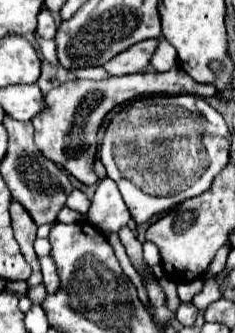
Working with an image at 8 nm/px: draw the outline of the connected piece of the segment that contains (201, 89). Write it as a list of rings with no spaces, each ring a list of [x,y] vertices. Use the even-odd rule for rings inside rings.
[[[173,68],[169,72],[139,72],[129,76],[113,76],[107,80],[69,80],[61,86],[53,88],[47,94],[47,108],[43,114],[33,118],[35,126],[35,144],[57,166],[65,168],[73,174],[81,184],[97,184],[99,178],[93,172],[93,160],[97,156],[97,132],[105,114],[109,114],[115,106],[151,94],[193,94],[201,98],[209,98],[217,94],[213,84],[199,84],[185,70]]]

